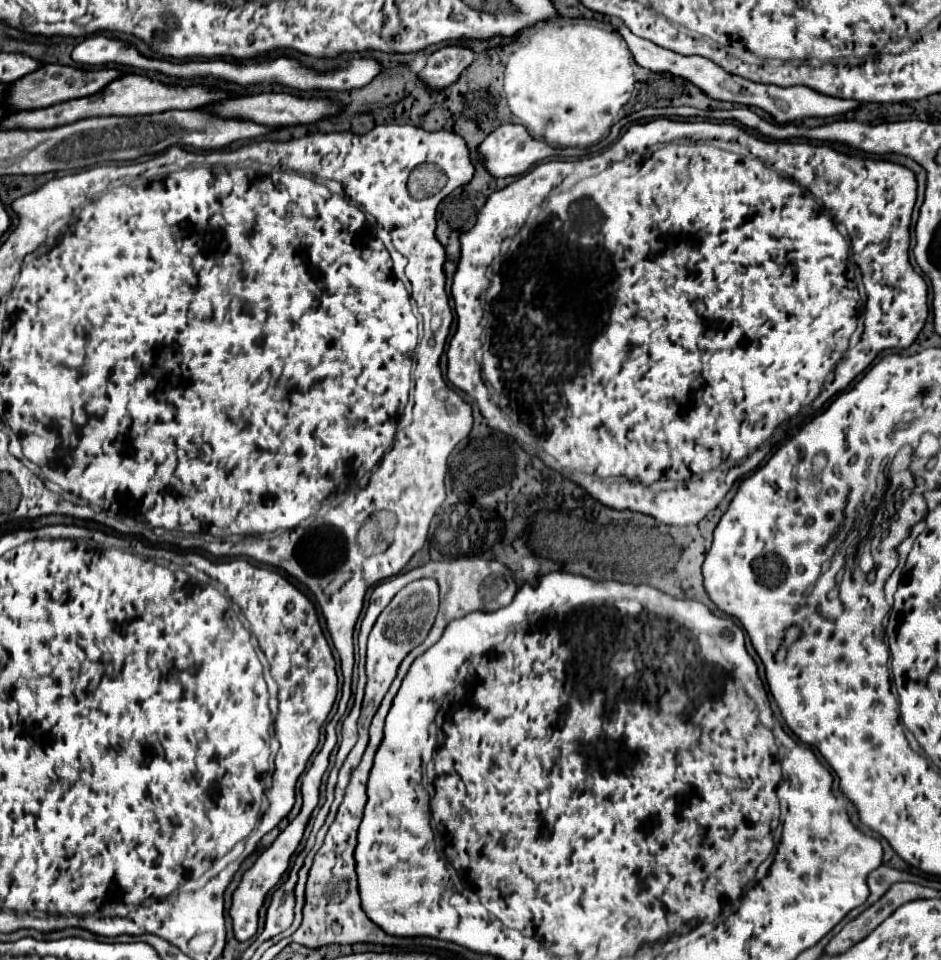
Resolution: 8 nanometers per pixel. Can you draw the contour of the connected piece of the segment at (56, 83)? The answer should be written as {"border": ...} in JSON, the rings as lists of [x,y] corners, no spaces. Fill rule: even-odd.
{"border":[[[44,64],[36,72],[10,84],[10,92],[6,96],[6,106],[14,108],[14,110],[36,110],[36,108],[46,108],[46,106],[54,106],[60,102],[76,100],[76,98],[86,98],[86,96],[92,96],[98,90],[106,88],[110,82],[114,82],[114,78],[120,78],[122,74],[124,72],[120,72],[116,68],[84,70],[84,68],[74,68],[74,66]]]}

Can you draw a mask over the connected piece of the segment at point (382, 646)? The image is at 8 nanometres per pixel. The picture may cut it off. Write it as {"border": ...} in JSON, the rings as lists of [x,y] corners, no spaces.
{"border":[[[422,578],[422,580],[416,580],[416,582],[410,582],[406,588],[402,588],[394,598],[392,602],[382,610],[382,614],[378,616],[372,632],[370,632],[370,638],[368,638],[367,651],[366,651],[366,696],[364,696],[364,702],[362,702],[362,714],[360,714],[360,720],[358,720],[358,742],[356,746],[352,748],[352,752],[348,754],[340,774],[350,774],[358,764],[360,764],[360,758],[368,746],[368,728],[370,728],[370,722],[384,698],[384,694],[388,692],[394,676],[396,676],[396,670],[400,666],[400,662],[404,660],[404,656],[416,648],[418,644],[424,642],[424,638],[428,636],[432,624],[434,624],[434,618],[436,618],[436,612],[438,612],[438,584],[430,578]]]}

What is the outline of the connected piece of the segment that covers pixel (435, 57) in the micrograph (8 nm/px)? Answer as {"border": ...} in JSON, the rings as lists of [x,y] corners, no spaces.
{"border":[[[442,46],[426,62],[424,70],[418,74],[426,86],[446,88],[456,82],[460,72],[472,64],[474,52],[468,46]]]}

